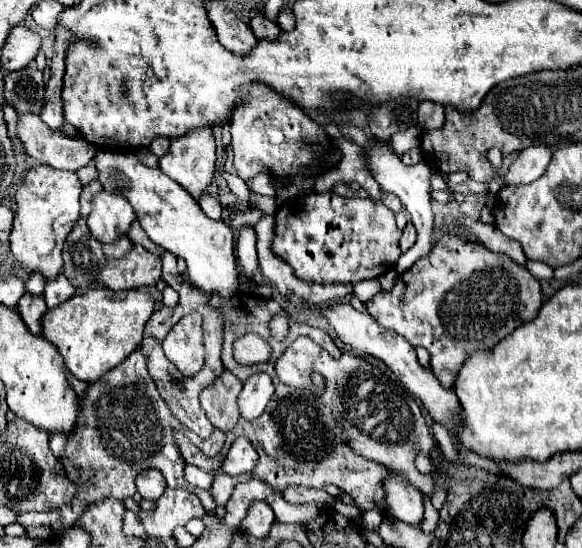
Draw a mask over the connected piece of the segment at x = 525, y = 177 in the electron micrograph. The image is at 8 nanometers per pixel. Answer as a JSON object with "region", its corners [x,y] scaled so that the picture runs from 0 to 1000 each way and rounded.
{"region":[[[921,265],[921,268],[907,268],[900,272],[890,290],[876,301],[866,330],[869,338],[897,338],[897,334],[914,334],[918,327],[924,327],[942,297],[945,297],[945,283],[948,272],[942,265]]]}

